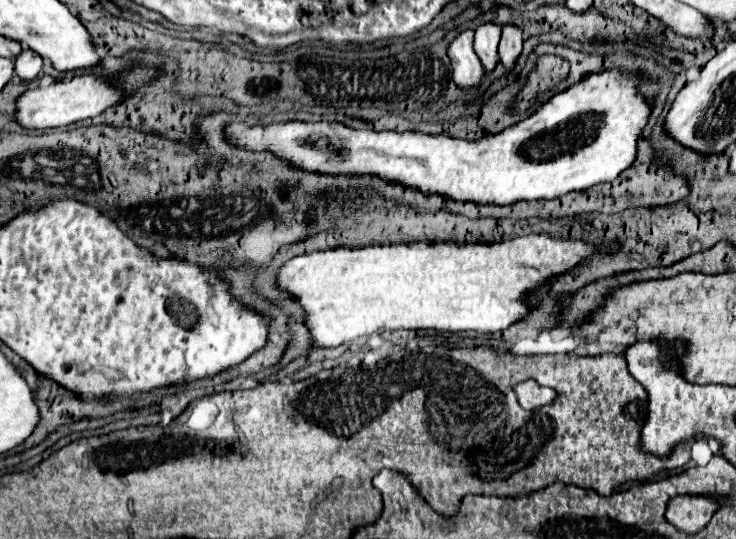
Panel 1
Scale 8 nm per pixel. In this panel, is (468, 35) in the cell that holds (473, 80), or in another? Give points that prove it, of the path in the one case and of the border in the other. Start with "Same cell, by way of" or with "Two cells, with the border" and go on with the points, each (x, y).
Same cell, by way of (476, 70), (470, 56)

